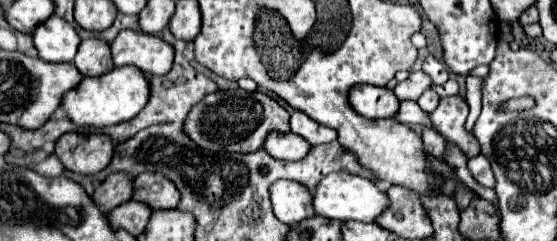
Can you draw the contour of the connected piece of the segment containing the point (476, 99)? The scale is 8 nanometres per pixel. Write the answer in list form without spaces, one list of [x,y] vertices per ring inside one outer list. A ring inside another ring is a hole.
[[[467,76],[467,104],[469,104],[469,116],[465,122],[465,130],[473,134],[473,126],[481,114],[481,82],[483,78],[477,76]]]

